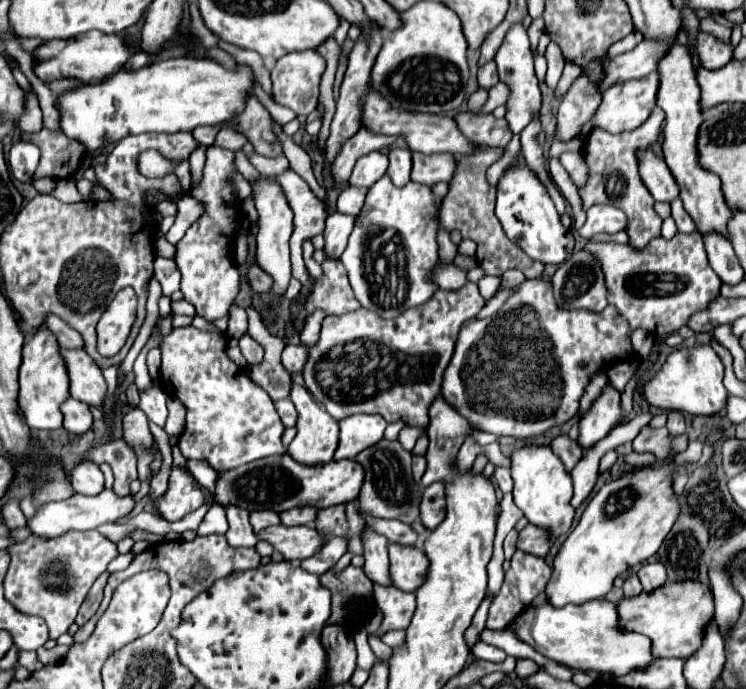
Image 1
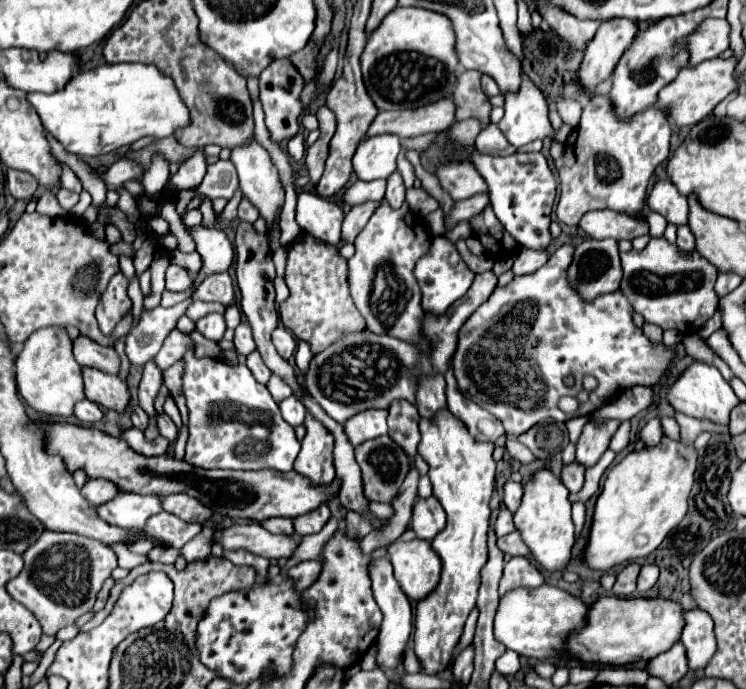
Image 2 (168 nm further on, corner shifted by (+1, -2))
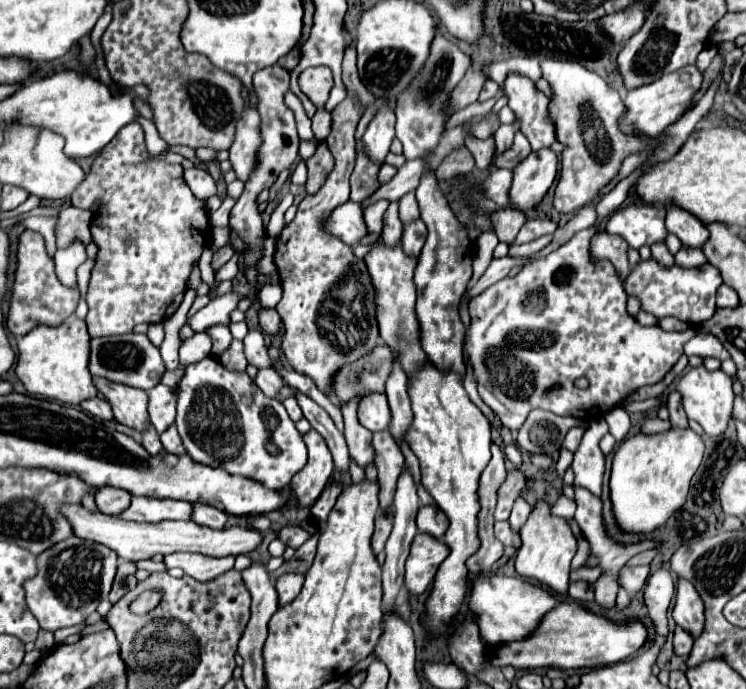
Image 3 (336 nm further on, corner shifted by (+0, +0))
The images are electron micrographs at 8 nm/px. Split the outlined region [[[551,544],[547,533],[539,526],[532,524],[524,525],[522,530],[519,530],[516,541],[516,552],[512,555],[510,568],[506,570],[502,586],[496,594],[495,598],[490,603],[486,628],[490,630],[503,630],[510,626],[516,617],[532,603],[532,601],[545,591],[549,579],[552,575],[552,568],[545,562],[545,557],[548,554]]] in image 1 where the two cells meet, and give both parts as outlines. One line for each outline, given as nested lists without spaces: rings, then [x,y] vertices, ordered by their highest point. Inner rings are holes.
[[[528,523],[524,525],[522,530],[519,530],[516,549],[527,552],[527,554],[545,558],[550,547],[551,544],[547,533],[539,526]]]
[[[516,549],[510,561],[510,568],[506,570],[502,586],[490,603],[486,628],[490,630],[503,630],[510,626],[516,617],[532,603],[532,601],[545,591],[549,579],[552,575],[552,568],[545,562],[545,558],[527,554]]]

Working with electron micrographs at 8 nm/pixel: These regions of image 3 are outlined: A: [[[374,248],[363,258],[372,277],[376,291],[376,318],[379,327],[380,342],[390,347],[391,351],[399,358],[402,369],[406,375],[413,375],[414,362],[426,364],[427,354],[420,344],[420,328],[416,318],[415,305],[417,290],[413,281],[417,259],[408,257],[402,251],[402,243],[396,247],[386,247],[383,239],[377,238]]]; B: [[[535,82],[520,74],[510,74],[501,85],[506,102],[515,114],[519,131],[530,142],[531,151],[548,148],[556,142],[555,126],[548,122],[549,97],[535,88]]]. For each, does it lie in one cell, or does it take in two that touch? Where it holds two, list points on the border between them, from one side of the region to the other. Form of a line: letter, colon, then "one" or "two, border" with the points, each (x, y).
A: one
B: one

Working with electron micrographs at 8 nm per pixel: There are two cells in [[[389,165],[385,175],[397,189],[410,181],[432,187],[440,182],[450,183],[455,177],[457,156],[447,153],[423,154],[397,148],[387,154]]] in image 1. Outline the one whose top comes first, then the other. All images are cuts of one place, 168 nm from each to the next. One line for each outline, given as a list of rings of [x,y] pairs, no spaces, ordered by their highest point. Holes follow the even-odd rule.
[[[397,148],[389,150],[387,154],[389,165],[385,175],[397,189],[407,186],[411,181],[411,169],[413,166],[412,151],[409,149]]]
[[[412,151],[411,181],[432,187],[440,182],[450,183],[455,177],[457,156],[447,153],[423,154]]]

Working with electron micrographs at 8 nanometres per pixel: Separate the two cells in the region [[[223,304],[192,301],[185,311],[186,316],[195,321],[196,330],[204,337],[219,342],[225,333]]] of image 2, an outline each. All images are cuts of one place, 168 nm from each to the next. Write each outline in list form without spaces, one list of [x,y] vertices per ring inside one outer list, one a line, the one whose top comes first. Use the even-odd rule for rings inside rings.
[[[192,301],[192,304],[187,307],[185,314],[191,320],[196,322],[197,320],[199,320],[199,318],[202,318],[203,316],[206,316],[211,312],[224,313],[224,310],[226,310],[226,307],[223,306],[223,304]]]
[[[211,312],[195,323],[196,330],[204,337],[219,342],[225,333],[226,322],[224,320],[224,313]]]

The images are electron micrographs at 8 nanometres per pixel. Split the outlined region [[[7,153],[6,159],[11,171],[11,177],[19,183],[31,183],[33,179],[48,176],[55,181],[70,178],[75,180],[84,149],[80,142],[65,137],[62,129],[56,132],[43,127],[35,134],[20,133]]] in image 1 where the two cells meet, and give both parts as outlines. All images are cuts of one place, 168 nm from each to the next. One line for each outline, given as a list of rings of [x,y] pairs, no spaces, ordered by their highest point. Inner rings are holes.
[[[45,127],[35,134],[20,133],[19,138],[40,148],[41,158],[33,179],[48,176],[55,181],[75,180],[84,154],[80,142],[65,137],[62,129],[51,132]]]
[[[29,141],[14,142],[6,156],[11,177],[19,183],[31,183],[41,158],[40,148]]]

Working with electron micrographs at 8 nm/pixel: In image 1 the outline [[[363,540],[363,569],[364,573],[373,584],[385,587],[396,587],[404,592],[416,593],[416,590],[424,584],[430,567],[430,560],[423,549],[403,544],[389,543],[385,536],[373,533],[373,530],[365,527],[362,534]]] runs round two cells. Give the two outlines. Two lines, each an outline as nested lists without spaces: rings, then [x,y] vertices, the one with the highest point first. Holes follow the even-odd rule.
[[[365,527],[362,540],[364,573],[372,580],[373,584],[393,587],[387,549],[388,539],[380,534],[373,533],[373,530]]]
[[[389,543],[387,549],[393,587],[416,593],[427,579],[430,567],[428,556],[415,545]]]

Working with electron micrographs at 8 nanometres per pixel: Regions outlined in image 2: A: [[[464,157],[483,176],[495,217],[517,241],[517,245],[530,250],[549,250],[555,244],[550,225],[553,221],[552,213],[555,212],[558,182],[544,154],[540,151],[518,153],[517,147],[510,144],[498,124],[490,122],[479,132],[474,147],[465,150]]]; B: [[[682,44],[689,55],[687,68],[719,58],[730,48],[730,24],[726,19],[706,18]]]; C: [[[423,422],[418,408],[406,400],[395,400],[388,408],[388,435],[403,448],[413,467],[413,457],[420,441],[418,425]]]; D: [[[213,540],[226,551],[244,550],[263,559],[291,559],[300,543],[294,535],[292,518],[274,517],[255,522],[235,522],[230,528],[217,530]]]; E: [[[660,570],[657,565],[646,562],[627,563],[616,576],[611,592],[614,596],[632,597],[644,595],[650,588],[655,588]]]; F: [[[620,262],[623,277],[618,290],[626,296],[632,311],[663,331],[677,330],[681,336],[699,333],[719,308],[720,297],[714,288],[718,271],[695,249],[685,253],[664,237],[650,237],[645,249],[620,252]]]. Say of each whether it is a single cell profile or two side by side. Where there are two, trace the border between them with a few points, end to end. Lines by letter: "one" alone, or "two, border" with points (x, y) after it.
A: two, border (473, 148), (491, 155), (504, 156), (516, 153)
B: one
C: one
D: two, border (257, 523), (272, 533), (293, 535)
E: two, border (641, 562), (636, 579), (637, 593)
F: one

